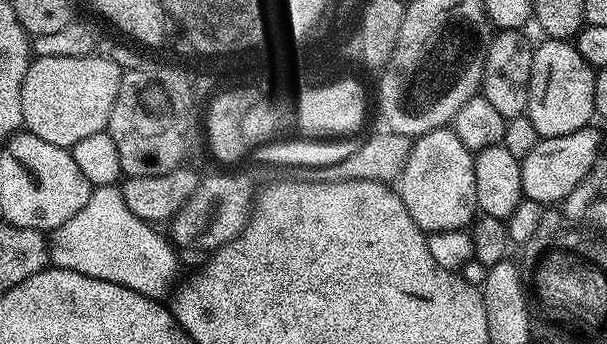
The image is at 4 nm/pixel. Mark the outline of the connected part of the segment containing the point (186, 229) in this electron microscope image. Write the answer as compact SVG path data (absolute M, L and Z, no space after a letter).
M210 175L201 180L172 219L169 220L169 238L175 248L195 247L198 251L213 252L228 241L232 241L242 230L248 218L248 208L252 203L252 195L238 179L230 175Z

